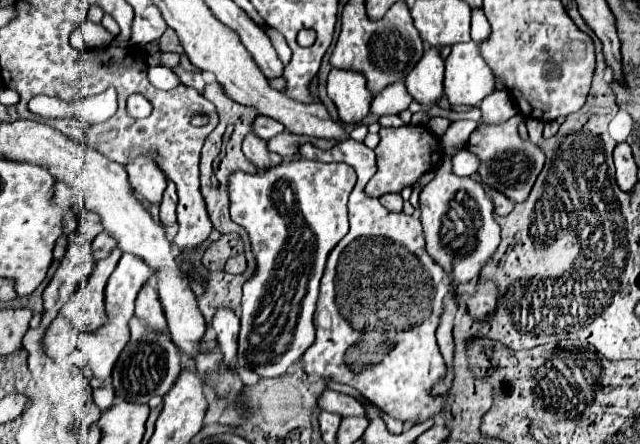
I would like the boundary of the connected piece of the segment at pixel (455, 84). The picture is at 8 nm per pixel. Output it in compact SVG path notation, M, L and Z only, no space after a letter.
M476 42L452 46L446 58L444 94L452 106L478 106L484 96L494 92L494 74L484 62Z

